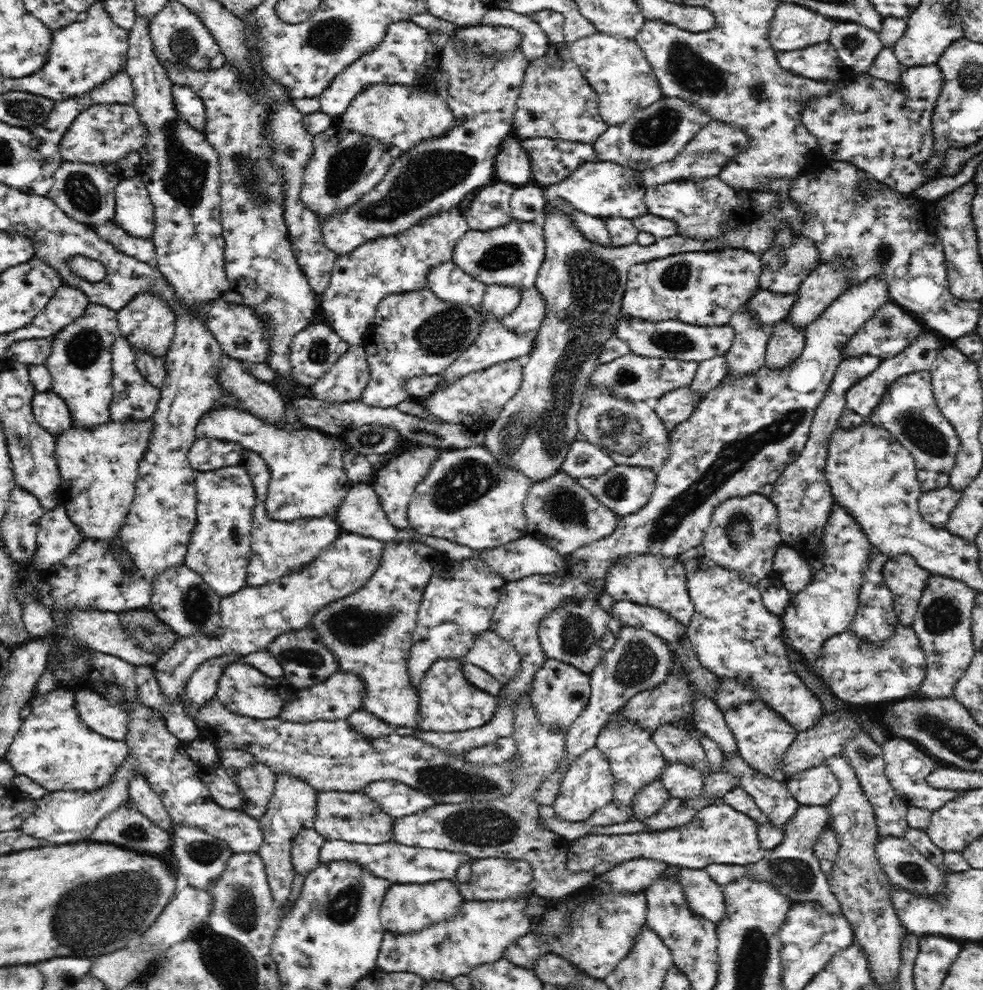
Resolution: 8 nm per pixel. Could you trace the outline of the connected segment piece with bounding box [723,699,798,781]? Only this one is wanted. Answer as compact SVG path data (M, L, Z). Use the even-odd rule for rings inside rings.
M761 699L745 701L726 709L724 719L727 726L736 738L737 748L740 756L752 769L771 777L776 781L786 781L787 777L780 774L773 774L777 768L781 756L790 748L790 744L796 740L798 732L779 713L769 708Z

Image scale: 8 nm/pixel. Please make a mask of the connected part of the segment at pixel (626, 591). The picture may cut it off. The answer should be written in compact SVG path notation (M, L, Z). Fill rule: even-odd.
M641 553L636 556L619 557L613 561L608 567L608 572L605 573L604 590L614 597L615 602L632 601L636 604L660 608L687 628L695 611L687 582L686 567L678 557Z

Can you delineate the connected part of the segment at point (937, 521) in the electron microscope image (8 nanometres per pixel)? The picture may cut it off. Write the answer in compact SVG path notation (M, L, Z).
M948 484L945 487L923 491L919 499L919 511L923 519L934 527L945 528L951 512L962 499L963 491Z

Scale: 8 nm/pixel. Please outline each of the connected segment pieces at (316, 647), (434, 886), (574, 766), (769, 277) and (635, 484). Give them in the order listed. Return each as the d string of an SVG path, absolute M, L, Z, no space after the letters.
M311 627L280 633L280 636L267 646L267 650L282 665L283 674L289 684L296 689L310 688L316 683L320 684L340 669L335 653L324 643L323 636Z
M436 880L426 884L393 884L388 887L380 905L380 920L386 931L418 932L421 928L452 917L464 902L456 881Z
M595 746L569 762L552 805L558 818L568 822L582 822L612 800L613 777L609 772L609 763Z
M795 235L788 248L771 246L762 254L761 264L764 268L759 278L759 289L794 294L820 264L819 253L812 240Z
M617 465L603 475L580 477L577 481L602 505L623 517L649 502L656 479L656 470L651 468Z

